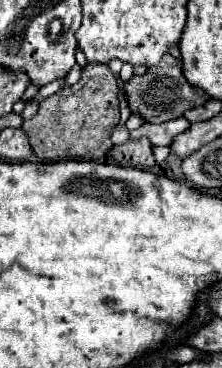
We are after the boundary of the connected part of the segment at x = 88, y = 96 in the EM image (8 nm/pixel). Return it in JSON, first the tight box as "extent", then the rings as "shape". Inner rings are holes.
{"extent":[21,65,119,159],"shape":[[[85,65],[81,79],[41,101],[33,119],[23,121],[21,129],[29,135],[33,153],[39,159],[103,159],[111,143],[109,127],[119,121],[119,87],[107,65]]]}

